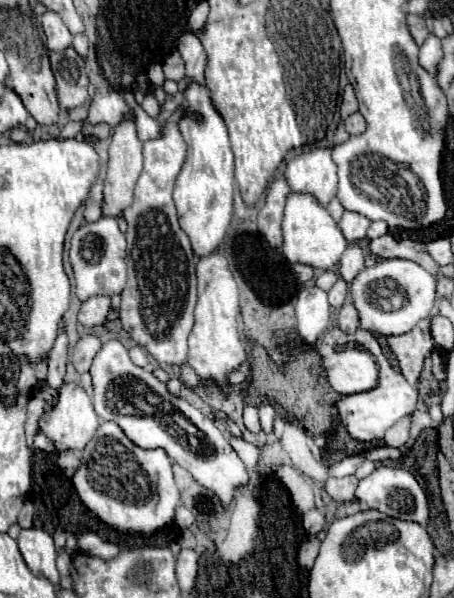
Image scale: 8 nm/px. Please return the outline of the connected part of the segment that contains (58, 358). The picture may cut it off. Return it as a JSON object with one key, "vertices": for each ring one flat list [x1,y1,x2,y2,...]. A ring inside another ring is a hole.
{"vertices":[[60,331,52,351,48,353,48,377,46,383,52,389,60,389,64,373,66,373,66,353,68,353,68,337,64,331]]}

